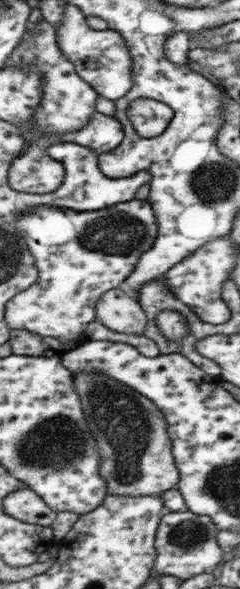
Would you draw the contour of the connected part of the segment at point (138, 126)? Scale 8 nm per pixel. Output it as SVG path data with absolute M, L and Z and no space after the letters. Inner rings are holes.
M136 99L125 108L126 116L140 138L153 139L161 134L173 110L166 104L152 99Z

